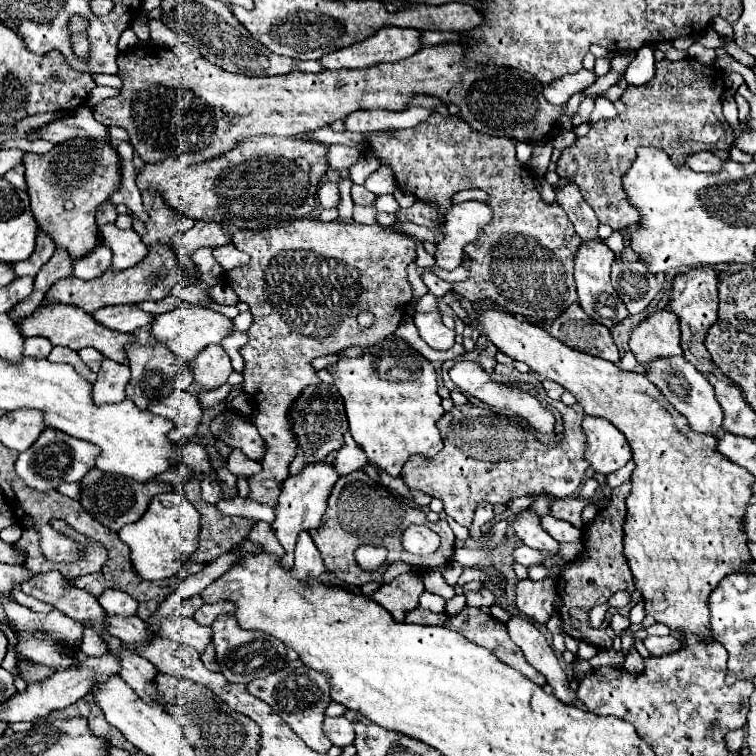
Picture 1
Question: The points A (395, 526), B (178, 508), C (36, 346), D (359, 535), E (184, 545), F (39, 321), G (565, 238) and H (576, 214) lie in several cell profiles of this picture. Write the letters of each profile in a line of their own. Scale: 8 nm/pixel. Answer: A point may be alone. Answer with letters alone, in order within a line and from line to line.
A D
B E
C
F
G
H

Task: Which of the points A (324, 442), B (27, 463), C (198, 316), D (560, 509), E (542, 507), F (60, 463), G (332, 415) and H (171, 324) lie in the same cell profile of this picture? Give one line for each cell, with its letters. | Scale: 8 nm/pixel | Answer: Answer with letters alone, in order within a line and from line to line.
A G
B F
C H
D
E

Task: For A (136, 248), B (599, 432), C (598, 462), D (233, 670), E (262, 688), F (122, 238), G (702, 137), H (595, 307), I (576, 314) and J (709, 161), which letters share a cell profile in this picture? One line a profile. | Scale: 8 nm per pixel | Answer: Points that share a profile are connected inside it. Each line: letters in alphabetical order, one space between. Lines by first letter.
A F
B C
D
E
G
H
I
J

